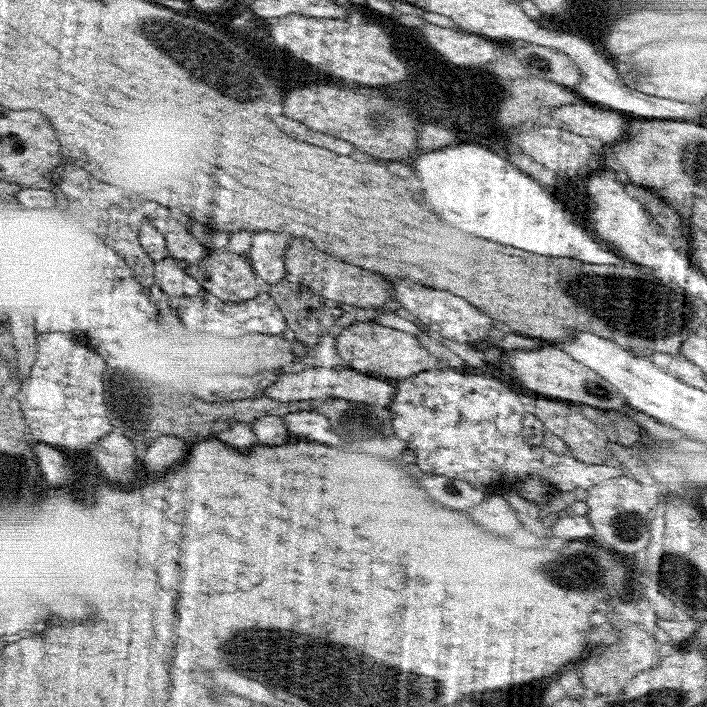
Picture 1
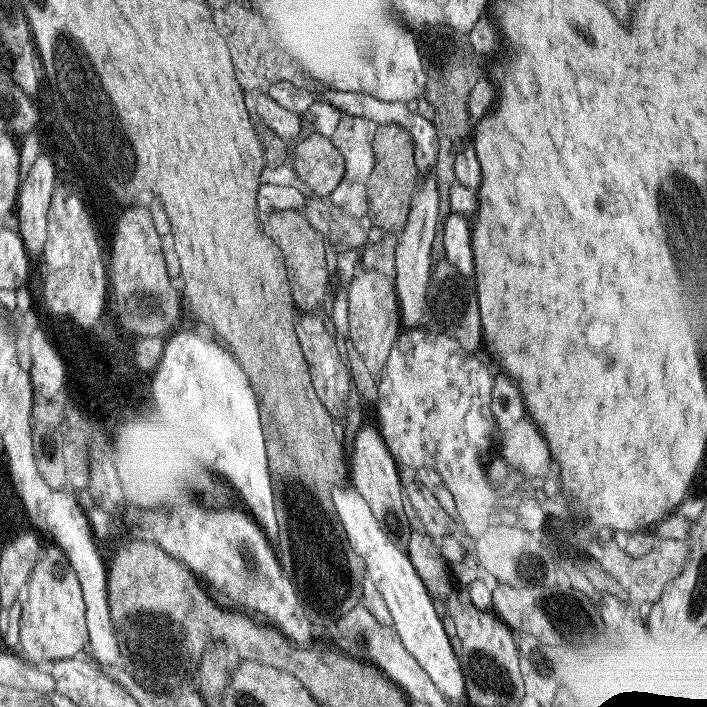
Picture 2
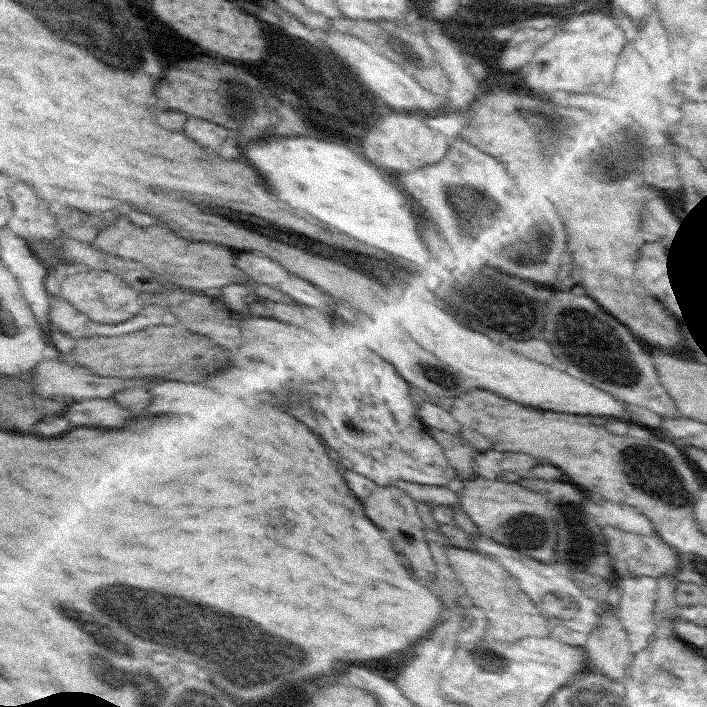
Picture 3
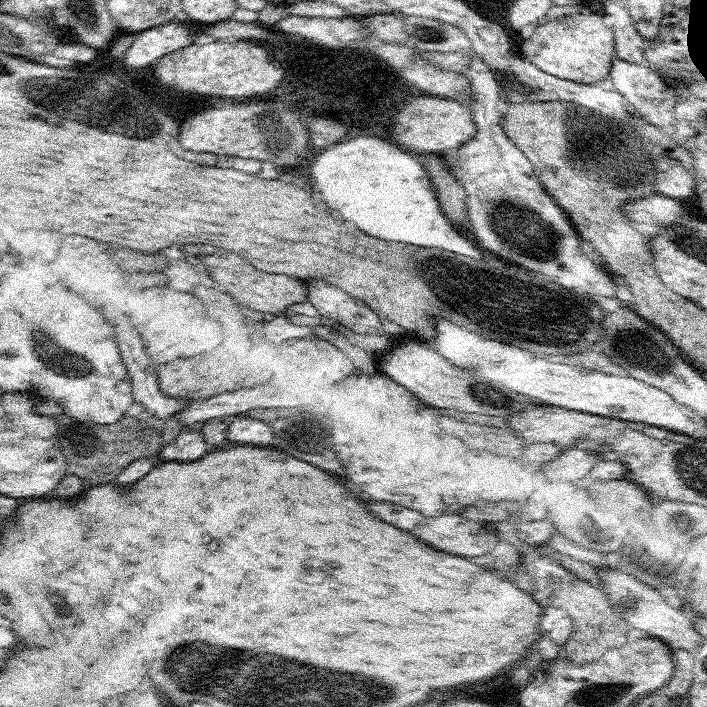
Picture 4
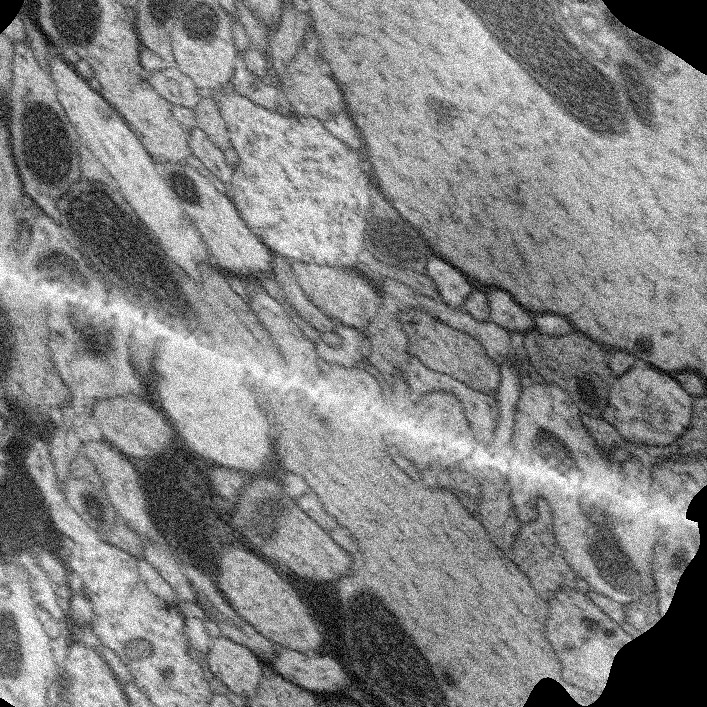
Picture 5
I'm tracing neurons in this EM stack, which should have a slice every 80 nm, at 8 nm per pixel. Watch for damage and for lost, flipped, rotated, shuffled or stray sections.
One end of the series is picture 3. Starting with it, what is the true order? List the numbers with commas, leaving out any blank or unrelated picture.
3, 5, 4, 2, 1

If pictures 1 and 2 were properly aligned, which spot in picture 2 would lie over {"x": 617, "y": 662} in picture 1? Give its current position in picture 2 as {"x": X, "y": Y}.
{"x": 661, "y": 569}

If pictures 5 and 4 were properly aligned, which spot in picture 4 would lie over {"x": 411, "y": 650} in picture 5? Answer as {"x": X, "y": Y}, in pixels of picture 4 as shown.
{"x": 79, "y": 121}

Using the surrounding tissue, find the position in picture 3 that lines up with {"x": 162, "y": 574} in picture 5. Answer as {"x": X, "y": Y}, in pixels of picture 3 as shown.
{"x": 316, "y": 13}

